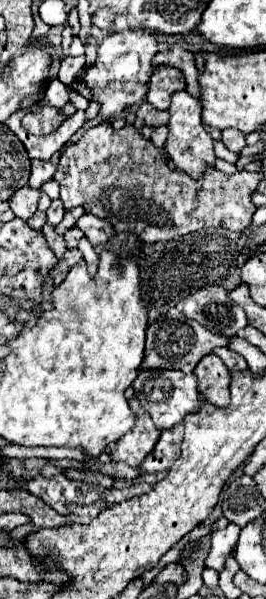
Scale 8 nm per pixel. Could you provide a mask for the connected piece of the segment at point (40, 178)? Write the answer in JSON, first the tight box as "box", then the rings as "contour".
{"box":[29,153,59,189],"contour":[[[59,153],[53,155],[47,161],[41,159],[33,159],[31,161],[31,177],[29,177],[29,187],[31,189],[39,189],[43,183],[47,183],[49,179],[53,179],[55,171],[57,171],[57,163],[59,163]]]}

